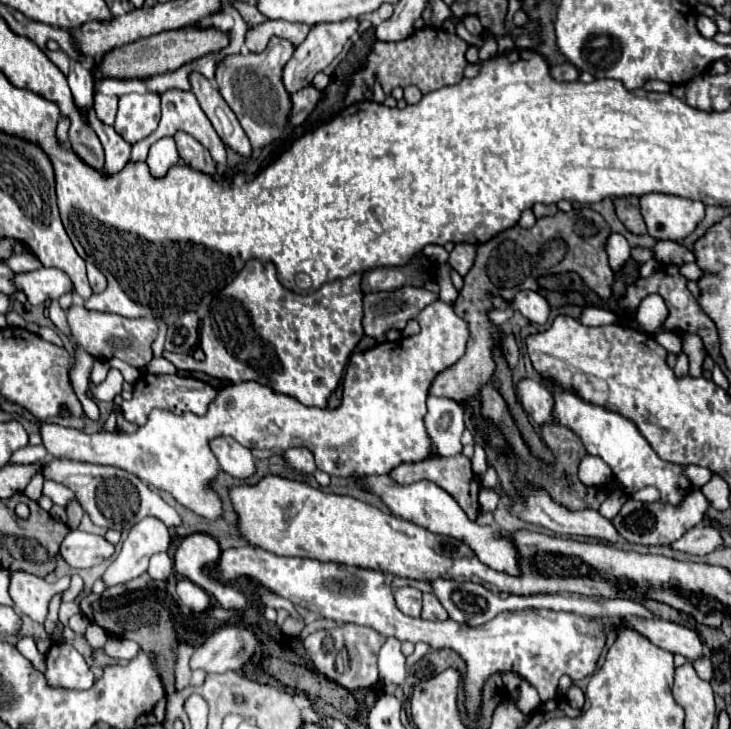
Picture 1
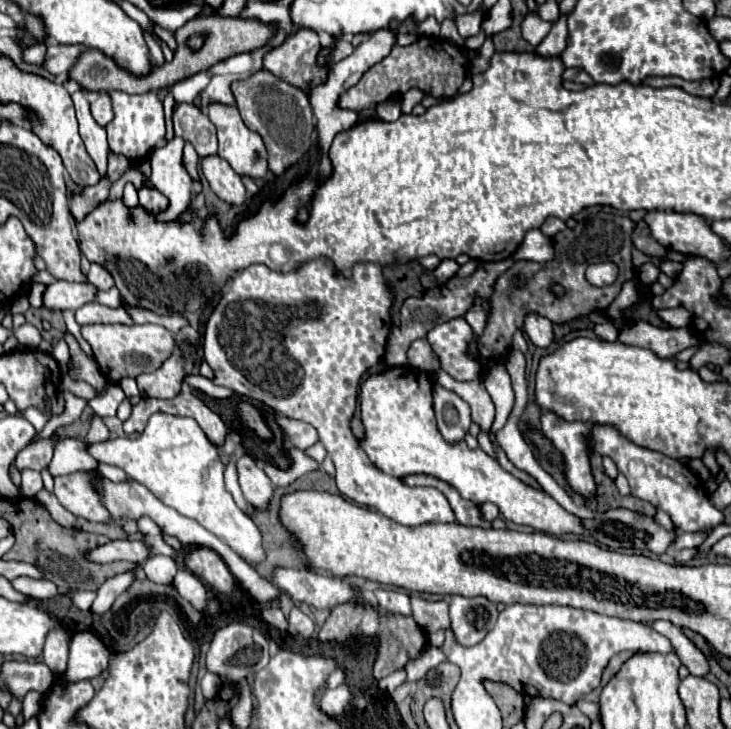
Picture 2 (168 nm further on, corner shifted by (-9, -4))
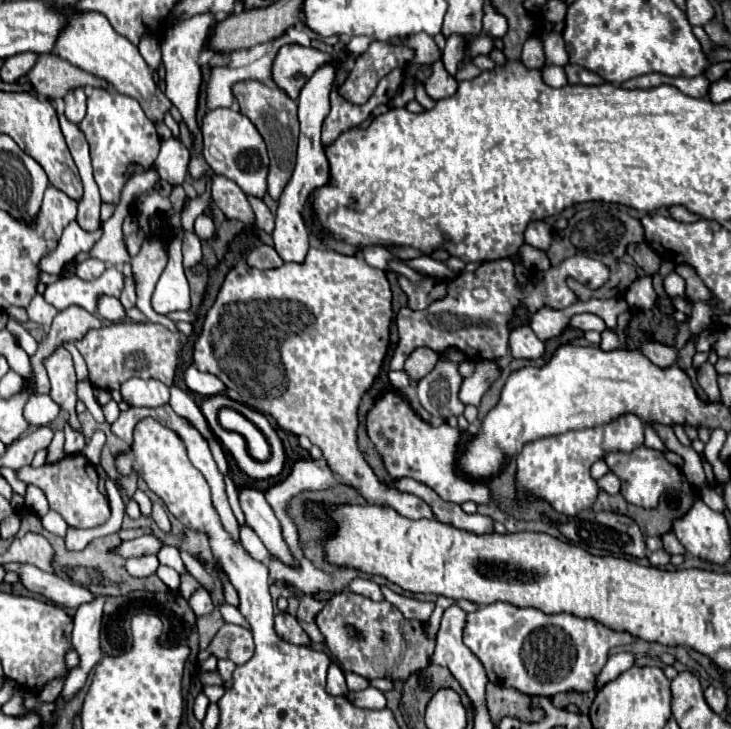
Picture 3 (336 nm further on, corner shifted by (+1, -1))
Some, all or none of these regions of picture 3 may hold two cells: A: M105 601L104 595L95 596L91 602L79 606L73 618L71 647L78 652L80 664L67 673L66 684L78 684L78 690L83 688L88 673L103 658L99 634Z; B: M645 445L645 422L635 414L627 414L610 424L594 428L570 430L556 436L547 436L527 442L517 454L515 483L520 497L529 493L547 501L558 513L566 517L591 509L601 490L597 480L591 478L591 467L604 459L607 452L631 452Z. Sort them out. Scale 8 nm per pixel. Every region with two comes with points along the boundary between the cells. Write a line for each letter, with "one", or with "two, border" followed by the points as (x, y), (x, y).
A: one
B: one

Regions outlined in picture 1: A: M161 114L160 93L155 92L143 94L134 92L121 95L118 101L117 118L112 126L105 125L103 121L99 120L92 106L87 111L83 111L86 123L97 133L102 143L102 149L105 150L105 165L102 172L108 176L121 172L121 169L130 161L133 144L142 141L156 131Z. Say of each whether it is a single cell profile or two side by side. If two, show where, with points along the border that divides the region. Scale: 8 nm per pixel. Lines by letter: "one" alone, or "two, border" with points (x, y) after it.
A: two, border (112, 125), (121, 136), (131, 146)

